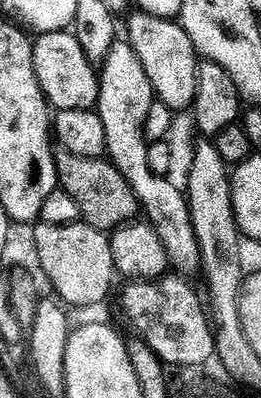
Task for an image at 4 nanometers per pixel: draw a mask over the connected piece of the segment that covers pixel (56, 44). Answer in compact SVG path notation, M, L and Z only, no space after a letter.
M58 30L38 35L34 39L33 64L39 87L56 111L94 110L99 104L99 75L97 67L85 56L74 33Z

